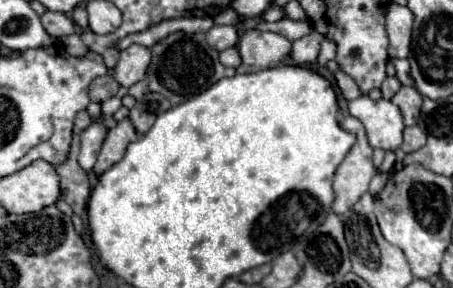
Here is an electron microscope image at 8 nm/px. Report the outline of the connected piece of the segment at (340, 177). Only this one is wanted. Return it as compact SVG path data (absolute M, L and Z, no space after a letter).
M344 116L340 124L342 128L354 132L358 140L334 174L336 200L332 204L332 210L336 214L344 214L348 208L352 208L352 204L356 204L356 200L368 192L368 184L376 174L376 168L372 164L372 146L368 144L366 130L360 120L354 116Z

